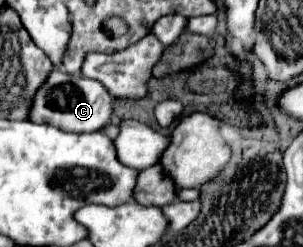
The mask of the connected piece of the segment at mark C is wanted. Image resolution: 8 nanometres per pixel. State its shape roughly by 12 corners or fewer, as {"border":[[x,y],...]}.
{"border":[[50,72],[32,122],[98,132],[112,96],[98,80]]}

